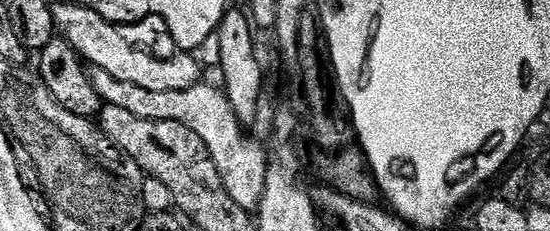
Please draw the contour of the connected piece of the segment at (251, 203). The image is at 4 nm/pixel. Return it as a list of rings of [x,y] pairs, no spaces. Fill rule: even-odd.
[[[91,67],[90,81],[98,92],[98,97],[106,104],[120,106],[136,114],[136,118],[149,120],[171,120],[188,126],[204,142],[212,162],[218,167],[220,178],[236,206],[247,210],[257,209],[262,201],[266,171],[268,169],[268,152],[254,140],[249,140],[242,133],[243,121],[232,110],[226,101],[225,91],[221,87],[213,88],[207,82],[200,82],[188,90],[144,90],[132,86],[132,82],[122,82],[108,74],[108,70]]]

